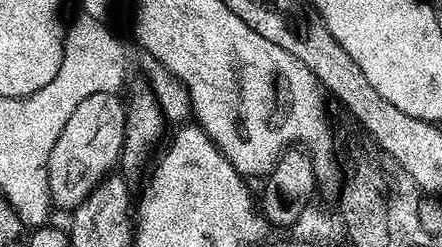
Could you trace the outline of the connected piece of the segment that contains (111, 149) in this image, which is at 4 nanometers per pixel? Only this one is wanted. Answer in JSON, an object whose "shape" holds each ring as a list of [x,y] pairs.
{"shape":[[[112,92],[92,94],[92,98],[85,98],[69,115],[48,158],[50,201],[57,209],[73,210],[117,167],[125,129],[126,106],[123,97]]]}

